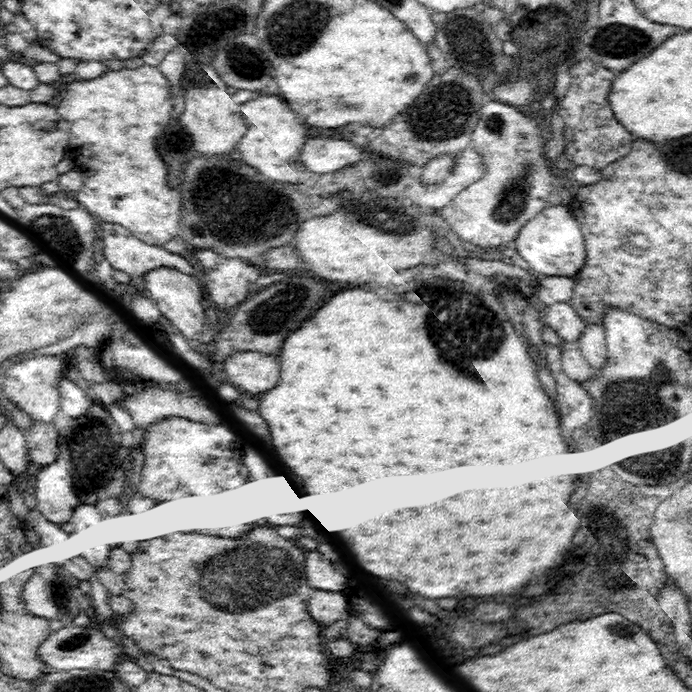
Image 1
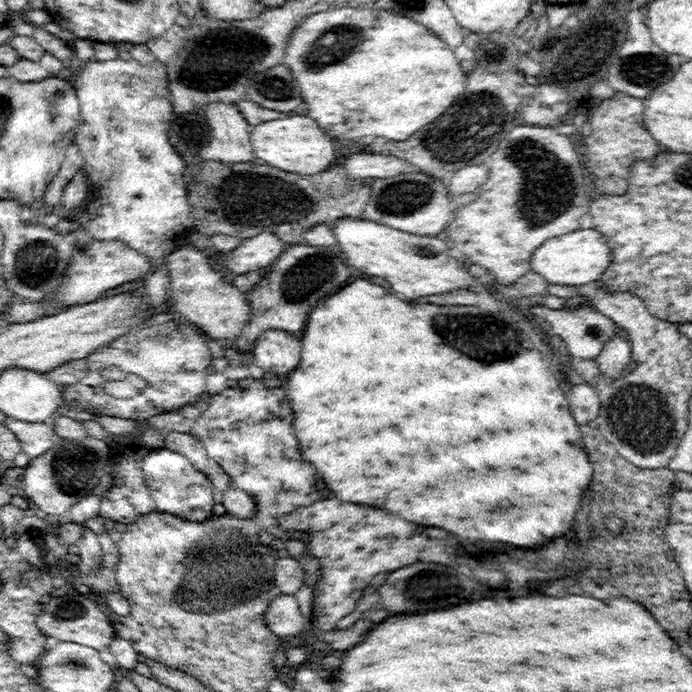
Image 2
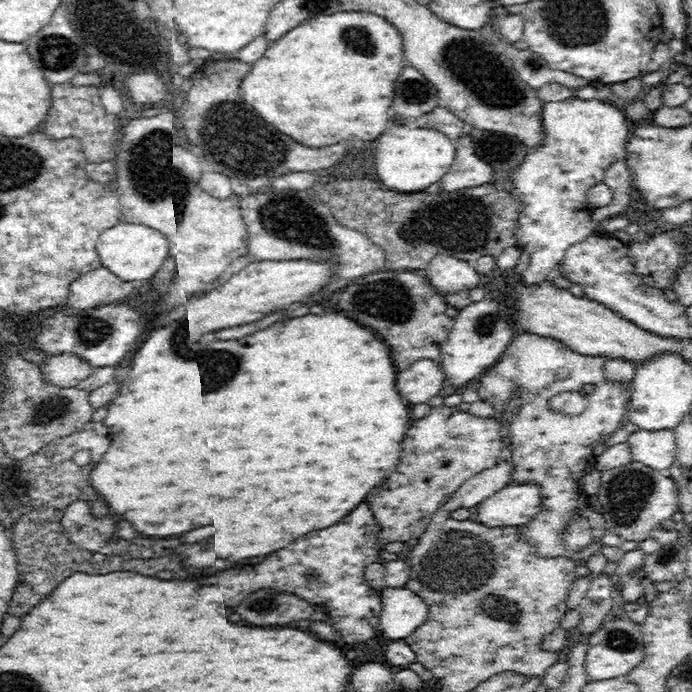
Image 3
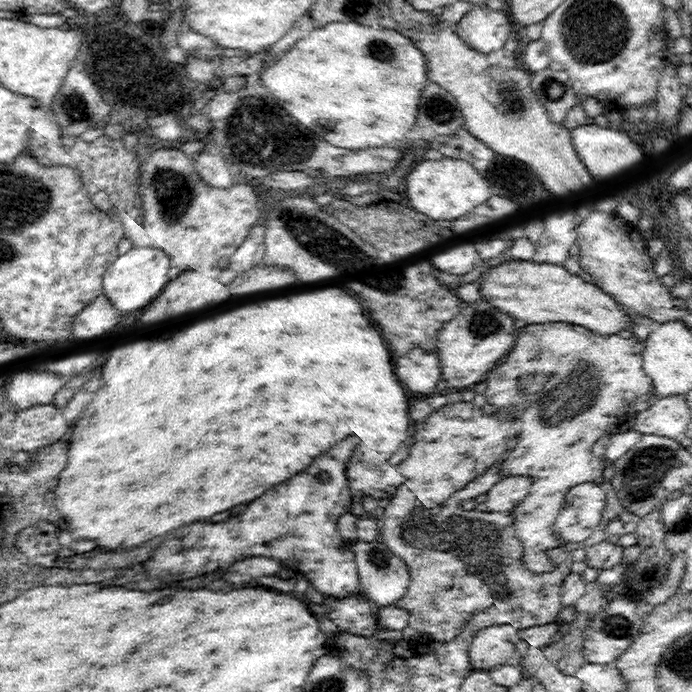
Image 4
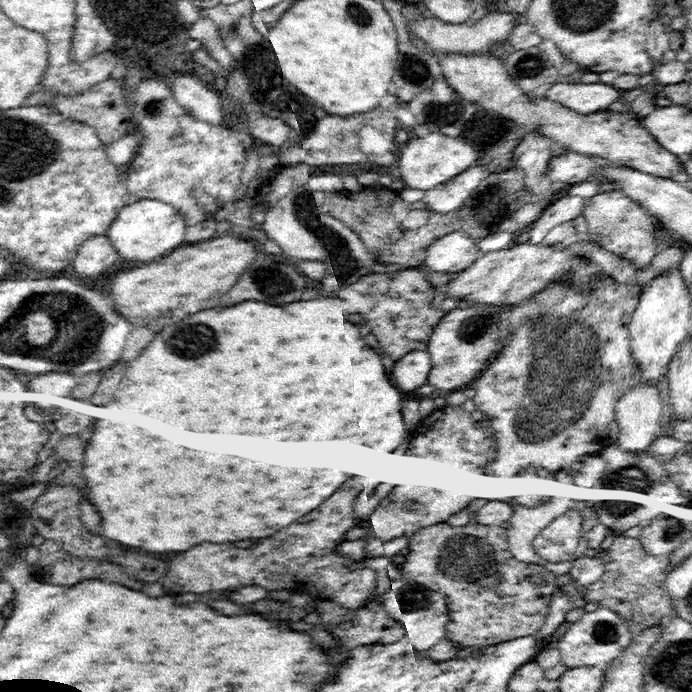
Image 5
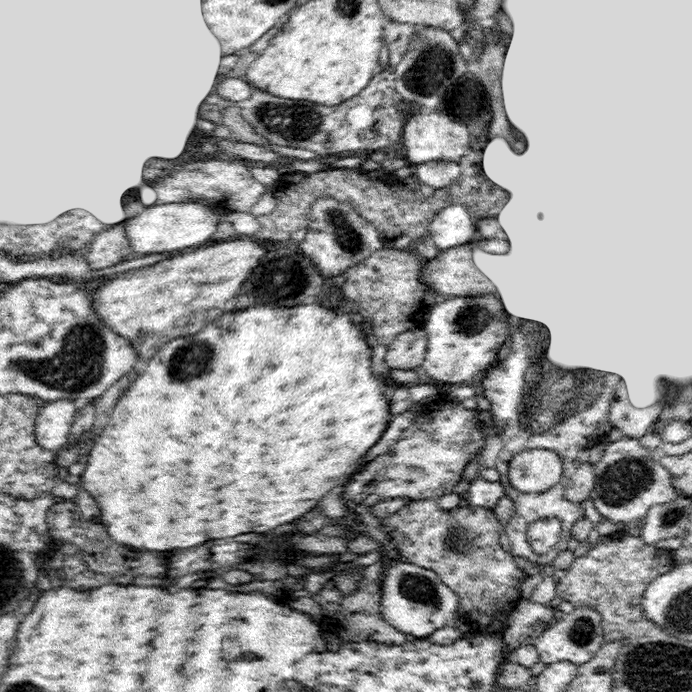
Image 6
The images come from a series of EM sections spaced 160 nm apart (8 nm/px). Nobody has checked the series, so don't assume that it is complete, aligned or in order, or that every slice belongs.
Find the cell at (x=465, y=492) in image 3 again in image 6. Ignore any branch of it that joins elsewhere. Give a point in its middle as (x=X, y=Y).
(x=468, y=551)

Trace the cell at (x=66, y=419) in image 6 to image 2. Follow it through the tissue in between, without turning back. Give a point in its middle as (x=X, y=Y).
(x=615, y=358)

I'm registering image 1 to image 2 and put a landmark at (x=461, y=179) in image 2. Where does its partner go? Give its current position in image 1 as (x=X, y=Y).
(x=441, y=156)

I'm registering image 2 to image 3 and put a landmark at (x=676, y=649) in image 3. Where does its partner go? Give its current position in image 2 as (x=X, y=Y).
(x=18, y=612)

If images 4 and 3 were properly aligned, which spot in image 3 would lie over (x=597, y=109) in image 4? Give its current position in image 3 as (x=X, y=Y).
(x=578, y=89)

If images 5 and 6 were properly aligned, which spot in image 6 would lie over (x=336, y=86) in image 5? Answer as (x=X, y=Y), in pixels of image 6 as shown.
(x=330, y=88)

